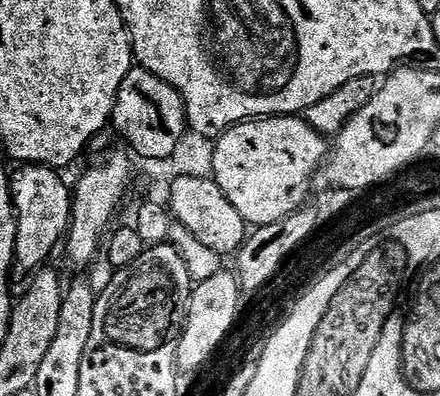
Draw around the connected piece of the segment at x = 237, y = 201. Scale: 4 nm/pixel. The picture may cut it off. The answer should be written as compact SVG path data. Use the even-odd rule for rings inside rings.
M265 117L262 121L243 121L241 125L232 125L226 132L211 138L206 172L236 218L241 222L259 223L286 211L297 200L296 176L299 173L301 176L309 160L308 143L310 136L307 130L300 125L299 120L292 117Z

